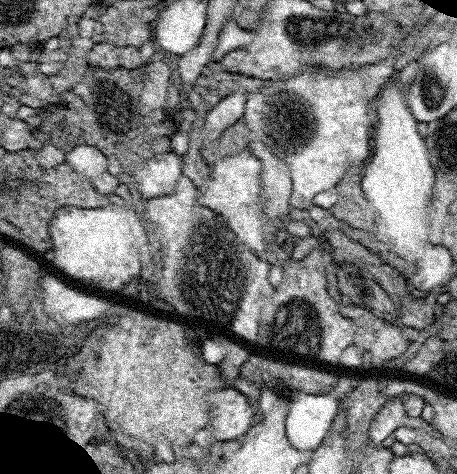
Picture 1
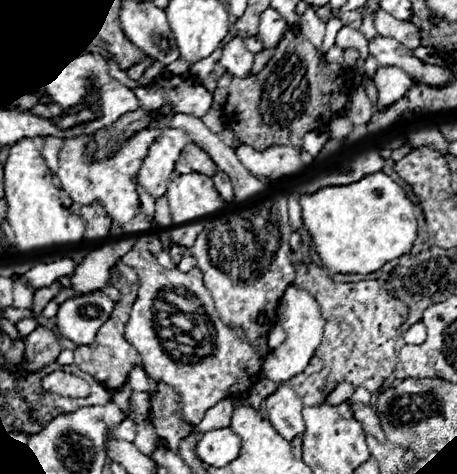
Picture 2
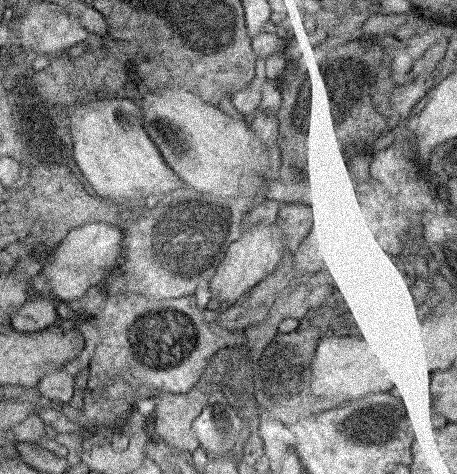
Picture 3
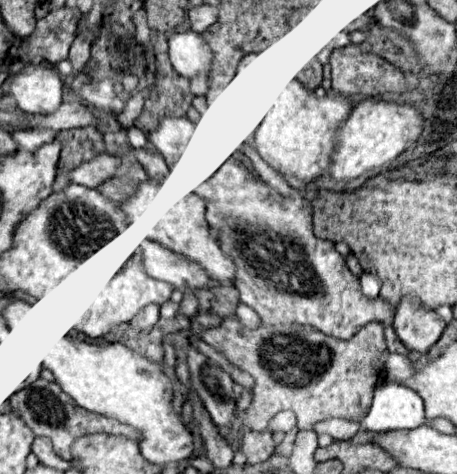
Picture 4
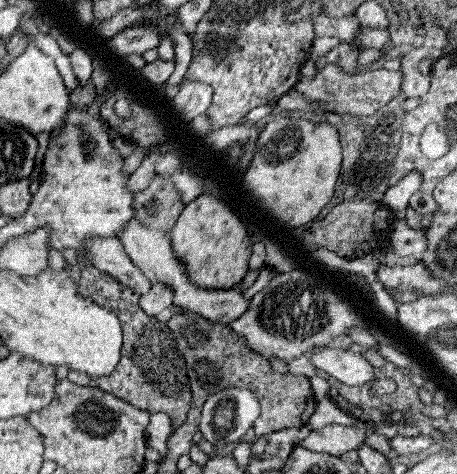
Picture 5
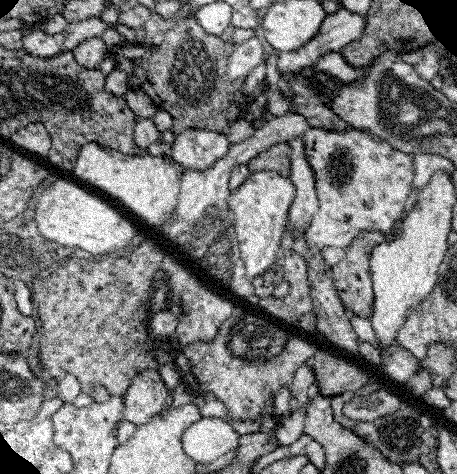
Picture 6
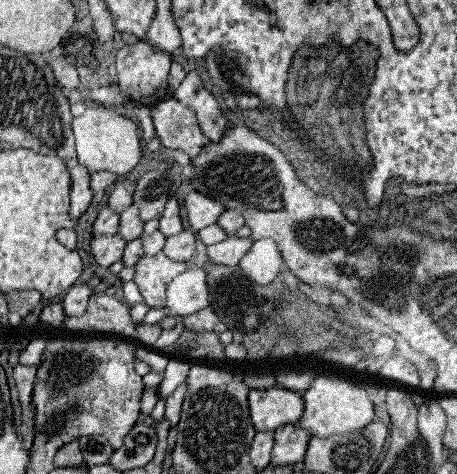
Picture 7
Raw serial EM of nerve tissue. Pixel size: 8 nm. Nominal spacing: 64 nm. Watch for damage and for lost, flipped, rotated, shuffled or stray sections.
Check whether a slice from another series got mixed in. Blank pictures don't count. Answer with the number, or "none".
7

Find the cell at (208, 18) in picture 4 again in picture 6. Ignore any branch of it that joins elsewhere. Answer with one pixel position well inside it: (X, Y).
(117, 81)

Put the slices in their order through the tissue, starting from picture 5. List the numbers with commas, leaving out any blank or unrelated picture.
5, 3, 2, 6, 1, 4

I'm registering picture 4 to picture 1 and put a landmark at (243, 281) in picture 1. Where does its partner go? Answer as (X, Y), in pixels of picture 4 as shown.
(266, 288)

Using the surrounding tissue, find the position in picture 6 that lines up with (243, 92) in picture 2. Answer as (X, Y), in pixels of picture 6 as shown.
(236, 83)

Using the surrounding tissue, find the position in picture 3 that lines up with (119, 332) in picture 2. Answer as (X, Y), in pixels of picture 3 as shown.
(189, 395)

